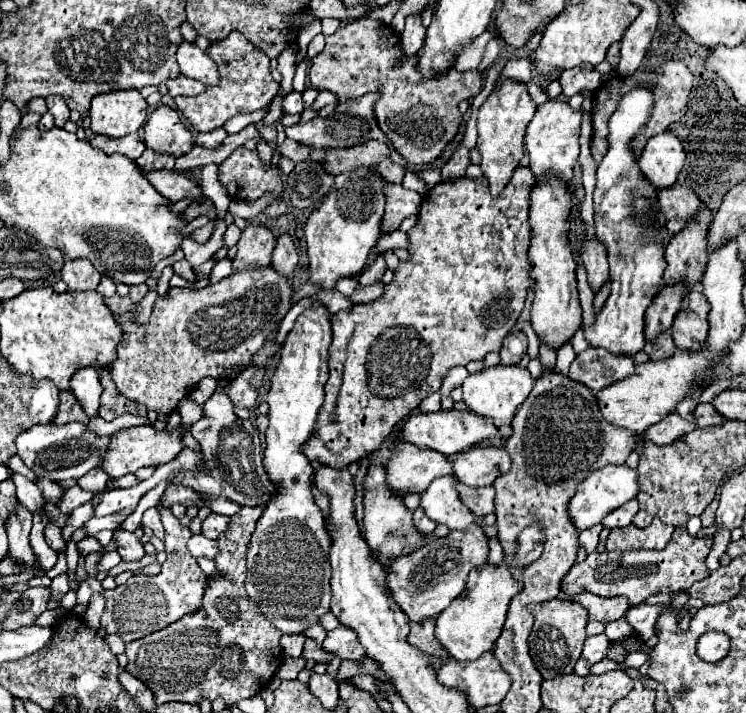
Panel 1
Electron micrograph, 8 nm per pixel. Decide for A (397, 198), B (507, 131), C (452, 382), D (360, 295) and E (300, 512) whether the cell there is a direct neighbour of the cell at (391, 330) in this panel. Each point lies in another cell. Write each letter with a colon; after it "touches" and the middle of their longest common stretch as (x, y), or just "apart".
A: touches (419, 206)
B: touches (503, 188)
C: touches (447, 373)
D: touches (372, 299)
E: touches (303, 452)

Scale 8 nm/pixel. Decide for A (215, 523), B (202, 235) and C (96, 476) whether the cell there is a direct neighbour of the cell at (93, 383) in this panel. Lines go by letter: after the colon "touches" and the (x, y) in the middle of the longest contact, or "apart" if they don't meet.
A: apart
B: apart
C: apart

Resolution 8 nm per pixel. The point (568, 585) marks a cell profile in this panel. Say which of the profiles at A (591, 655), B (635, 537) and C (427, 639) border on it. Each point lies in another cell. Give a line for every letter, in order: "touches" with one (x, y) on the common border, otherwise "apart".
A: apart
B: touches (643, 548)
C: apart

